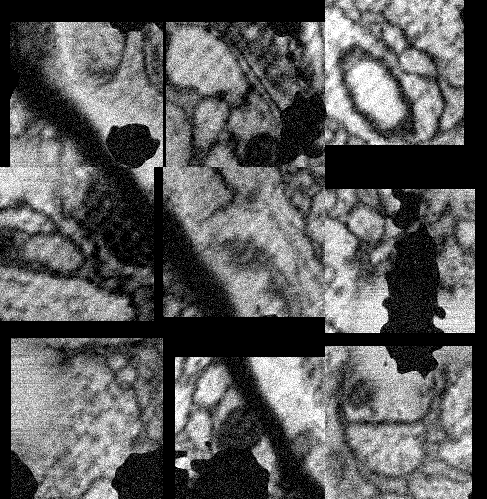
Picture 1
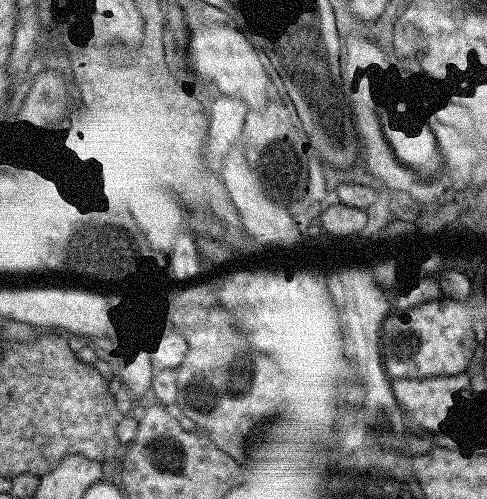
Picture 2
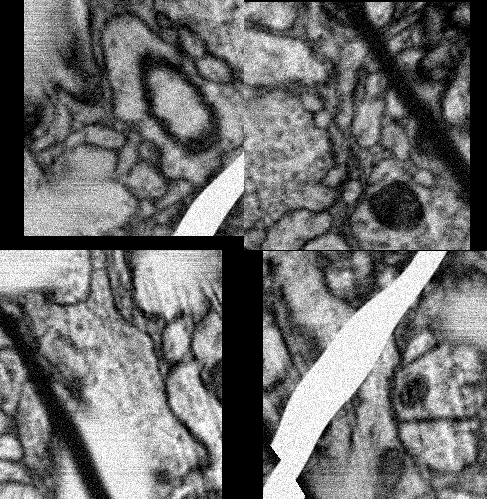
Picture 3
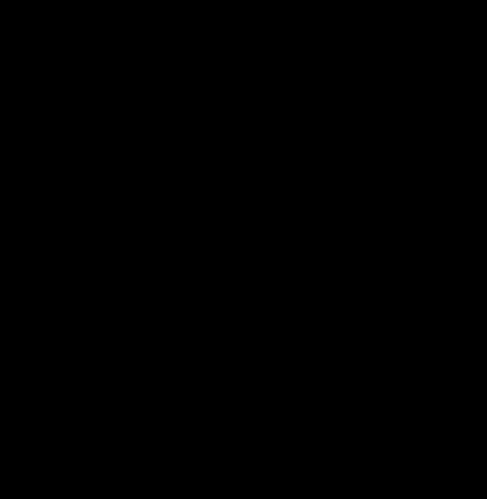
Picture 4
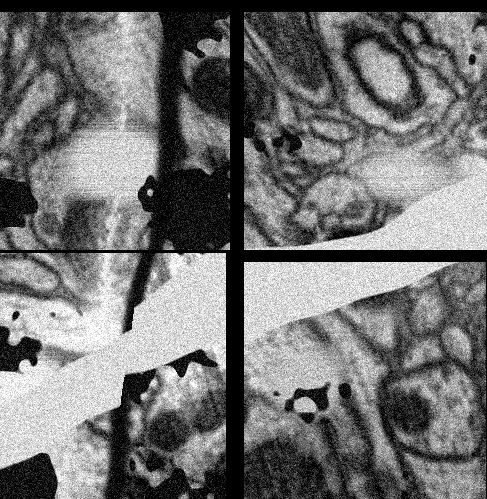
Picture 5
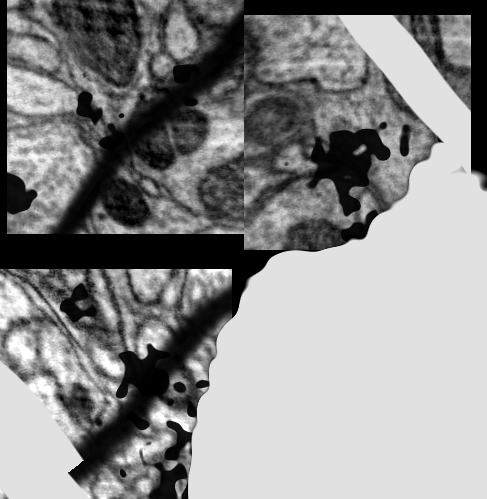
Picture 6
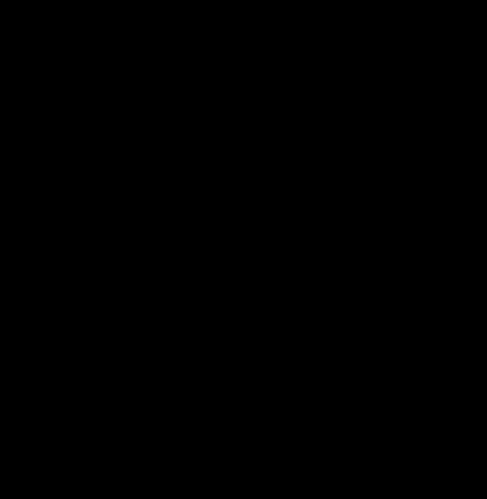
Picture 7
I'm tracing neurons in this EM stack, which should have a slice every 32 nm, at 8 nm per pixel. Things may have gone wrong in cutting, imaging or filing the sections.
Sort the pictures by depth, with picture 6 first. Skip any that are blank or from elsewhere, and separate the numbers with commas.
6, 3, 1, 2, 5

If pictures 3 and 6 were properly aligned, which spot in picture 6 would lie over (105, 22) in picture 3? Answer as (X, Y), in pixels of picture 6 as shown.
(136, 321)

